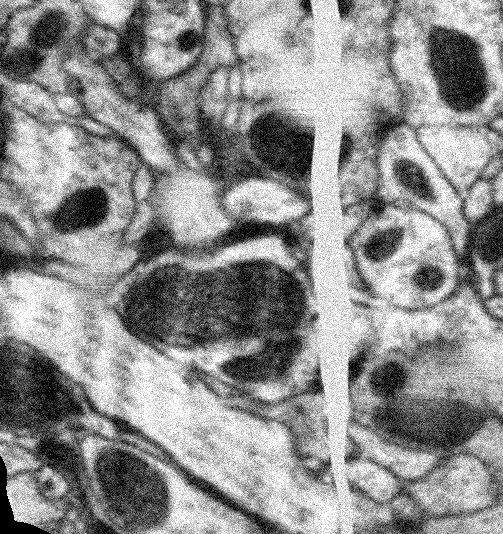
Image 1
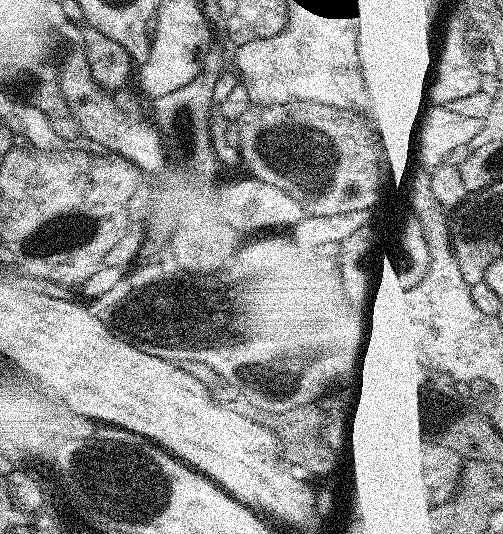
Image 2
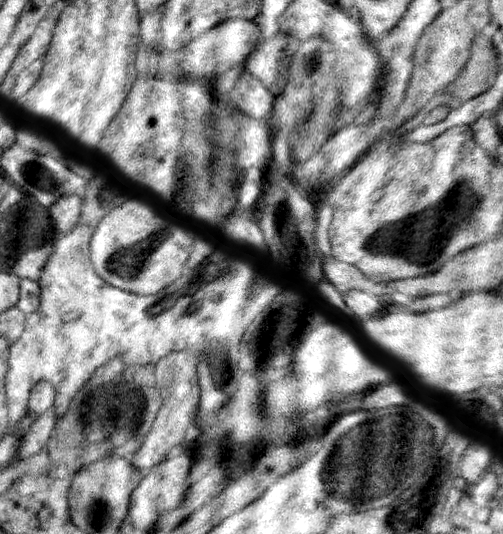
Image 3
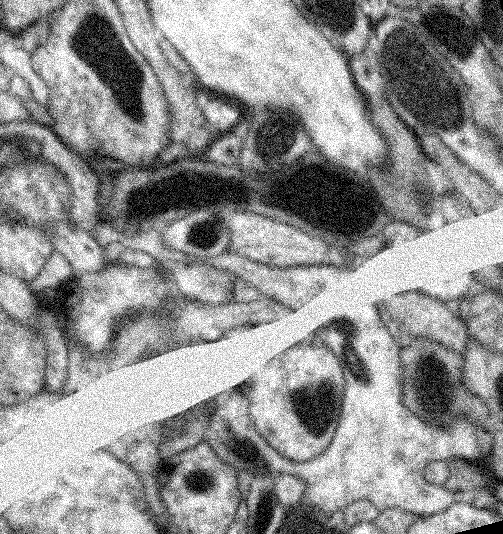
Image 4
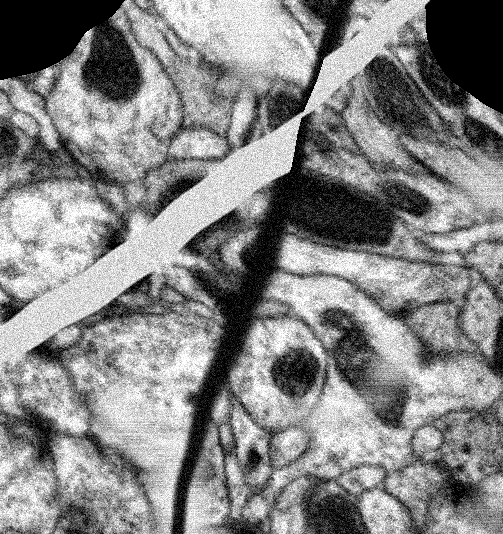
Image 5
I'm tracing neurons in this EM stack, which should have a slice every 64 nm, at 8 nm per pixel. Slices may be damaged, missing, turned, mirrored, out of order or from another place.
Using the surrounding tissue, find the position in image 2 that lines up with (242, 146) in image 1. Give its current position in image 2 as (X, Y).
(248, 153)

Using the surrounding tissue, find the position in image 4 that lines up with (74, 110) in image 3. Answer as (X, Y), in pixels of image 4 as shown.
(125, 499)

